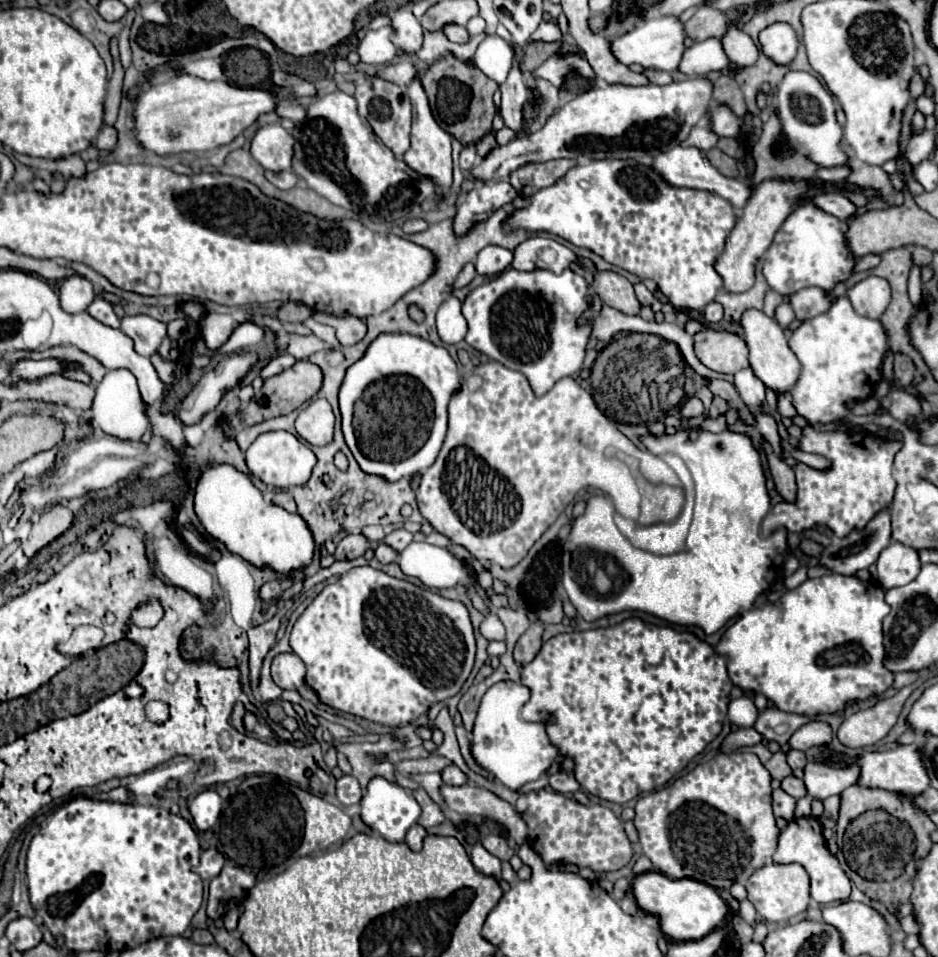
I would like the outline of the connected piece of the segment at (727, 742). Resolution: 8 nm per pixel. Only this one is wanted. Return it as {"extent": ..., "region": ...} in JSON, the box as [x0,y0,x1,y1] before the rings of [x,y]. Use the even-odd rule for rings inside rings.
{"extent":[721,728,763,754],"region":[[[739,728],[739,730],[731,732],[731,734],[723,740],[721,752],[729,754],[729,752],[735,752],[735,750],[739,750],[739,748],[743,748],[743,746],[759,744],[761,738],[763,738],[763,736],[761,736],[759,732],[755,732],[753,728]]]}

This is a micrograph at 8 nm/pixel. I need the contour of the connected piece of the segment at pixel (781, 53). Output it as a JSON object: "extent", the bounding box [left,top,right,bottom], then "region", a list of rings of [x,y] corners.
{"extent":[759,24,799,64],"region":[[[773,24],[765,28],[765,32],[761,32],[759,36],[759,42],[761,42],[763,54],[767,54],[777,64],[791,62],[795,58],[797,44],[799,44],[789,24]]]}

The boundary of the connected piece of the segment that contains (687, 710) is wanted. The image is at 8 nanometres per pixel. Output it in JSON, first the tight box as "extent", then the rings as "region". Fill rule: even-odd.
{"extent":[521,618,733,804],"region":[[[629,618],[617,626],[611,626],[611,628],[559,634],[559,636],[547,640],[543,644],[541,652],[535,656],[535,660],[521,668],[521,682],[531,690],[531,700],[523,708],[523,718],[535,722],[535,720],[545,720],[547,716],[551,716],[553,722],[547,724],[549,738],[559,748],[559,752],[563,756],[571,756],[575,760],[573,772],[575,772],[575,778],[581,784],[581,788],[593,796],[599,796],[599,798],[615,802],[615,804],[625,804],[643,792],[655,790],[655,788],[667,784],[675,776],[675,772],[683,770],[687,766],[687,762],[693,756],[697,756],[721,732],[721,722],[727,714],[729,692],[733,688],[729,674],[727,674],[727,660],[723,656],[717,656],[717,652],[707,642],[695,638],[689,632],[677,632],[673,628],[647,624],[639,618]]]}

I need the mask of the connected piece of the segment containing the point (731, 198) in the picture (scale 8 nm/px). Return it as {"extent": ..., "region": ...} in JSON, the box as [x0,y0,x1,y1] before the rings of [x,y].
{"extent":[651,146,751,208],"region":[[[673,146],[665,152],[659,152],[655,158],[653,158],[653,164],[651,164],[653,172],[657,172],[667,184],[675,186],[675,188],[697,188],[697,190],[707,190],[707,192],[713,192],[713,194],[719,194],[721,198],[725,198],[727,202],[731,202],[733,206],[737,208],[743,208],[747,198],[751,196],[751,188],[747,184],[743,184],[741,180],[733,180],[733,178],[727,178],[723,174],[719,174],[711,162],[707,160],[705,152],[701,152],[699,148],[693,148],[693,146]]]}

